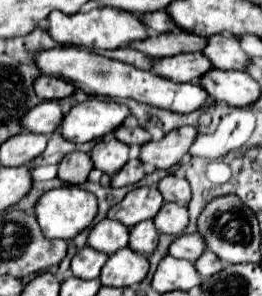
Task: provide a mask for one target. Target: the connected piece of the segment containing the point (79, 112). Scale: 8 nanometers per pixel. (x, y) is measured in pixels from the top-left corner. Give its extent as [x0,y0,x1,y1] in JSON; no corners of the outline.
[61,98,131,142]

